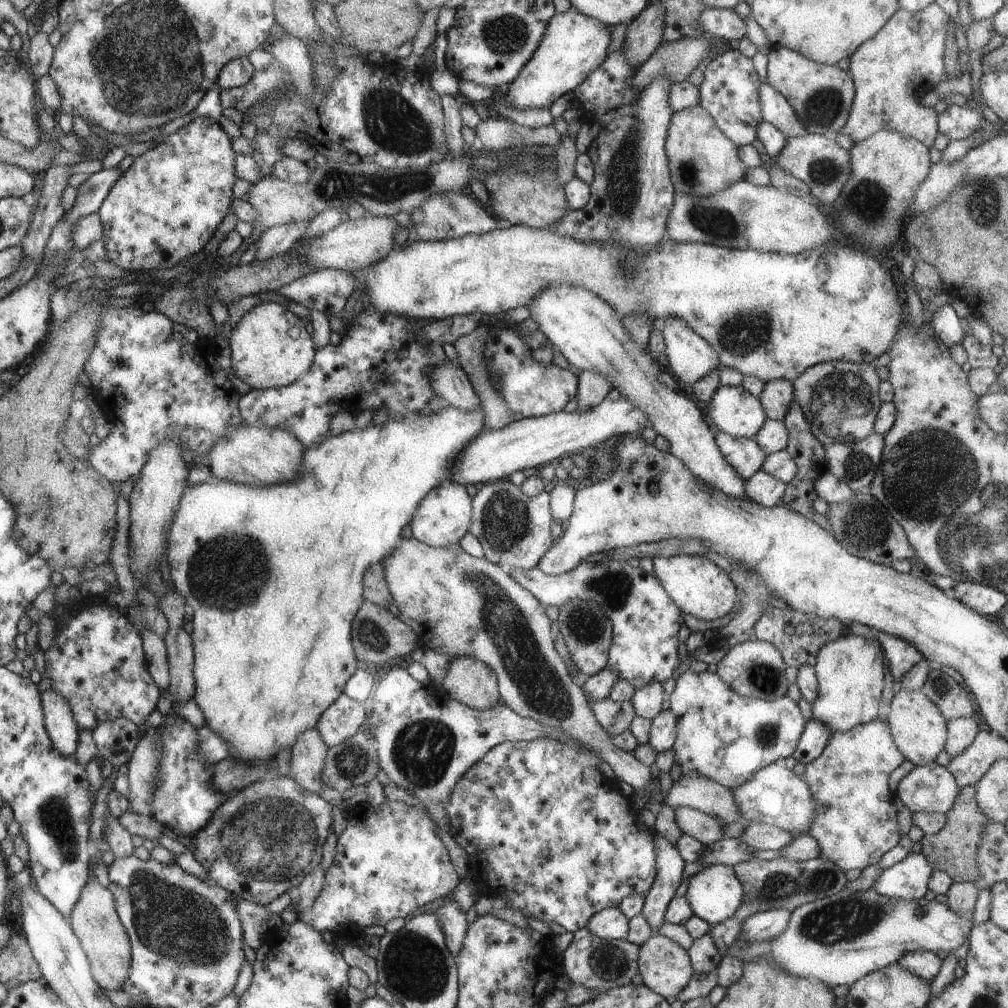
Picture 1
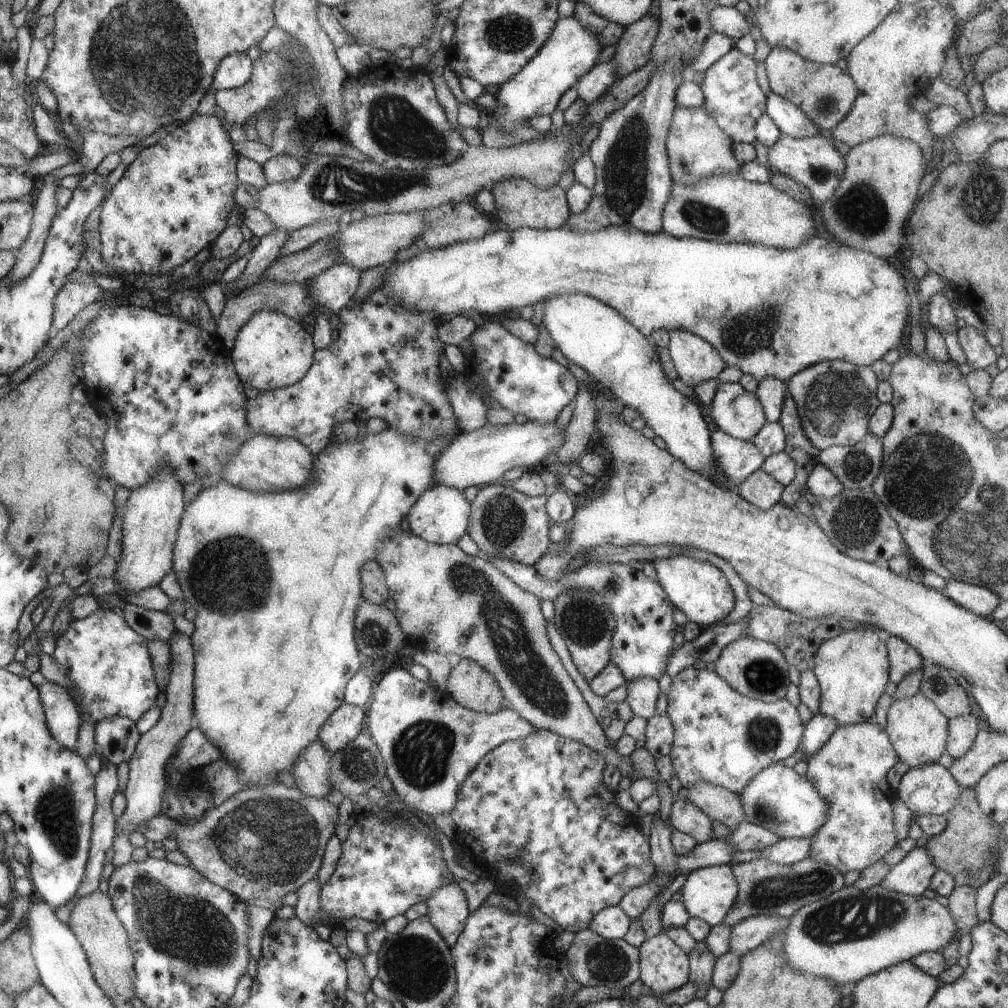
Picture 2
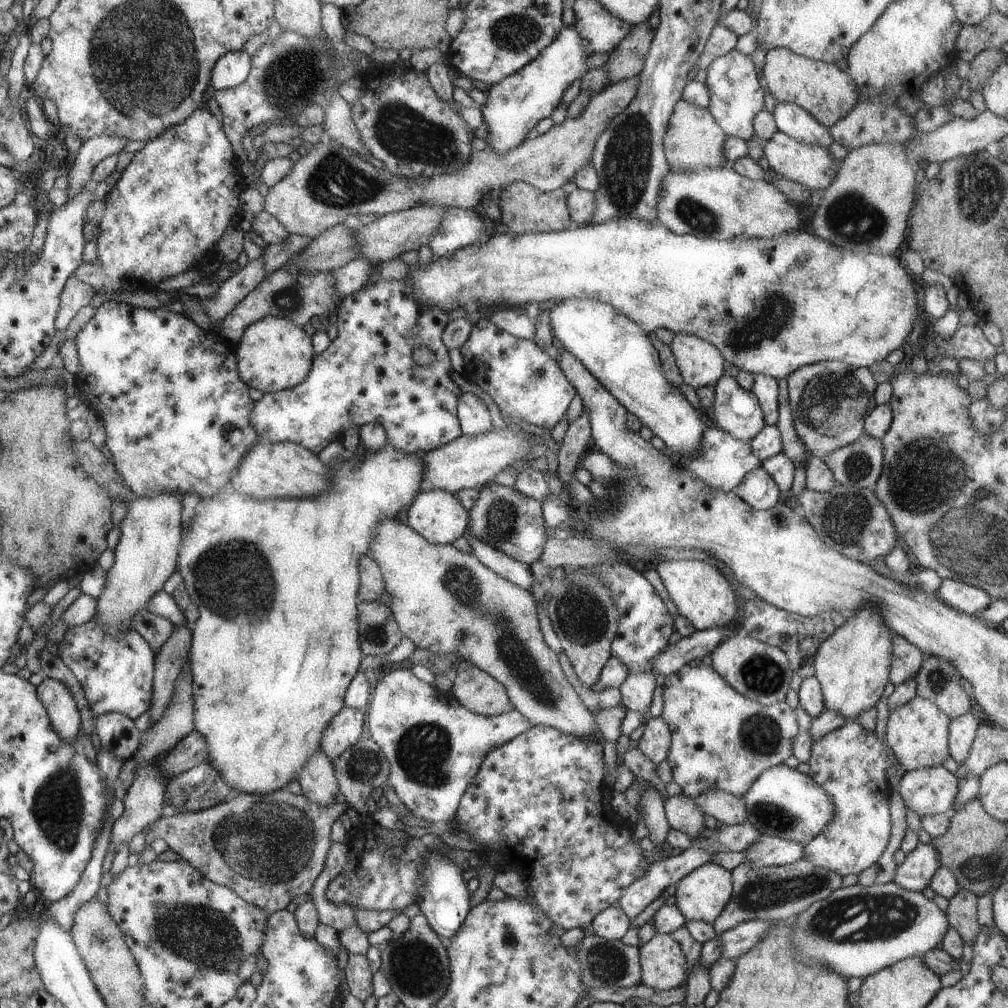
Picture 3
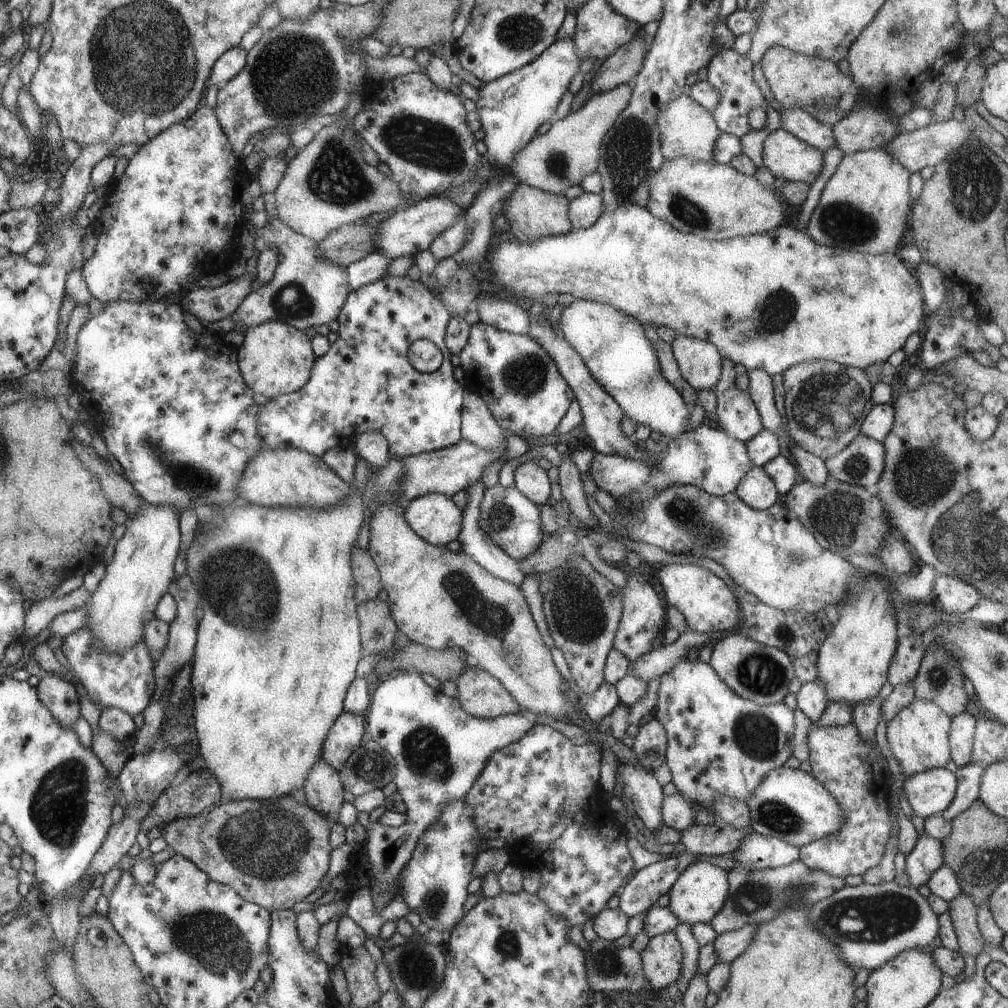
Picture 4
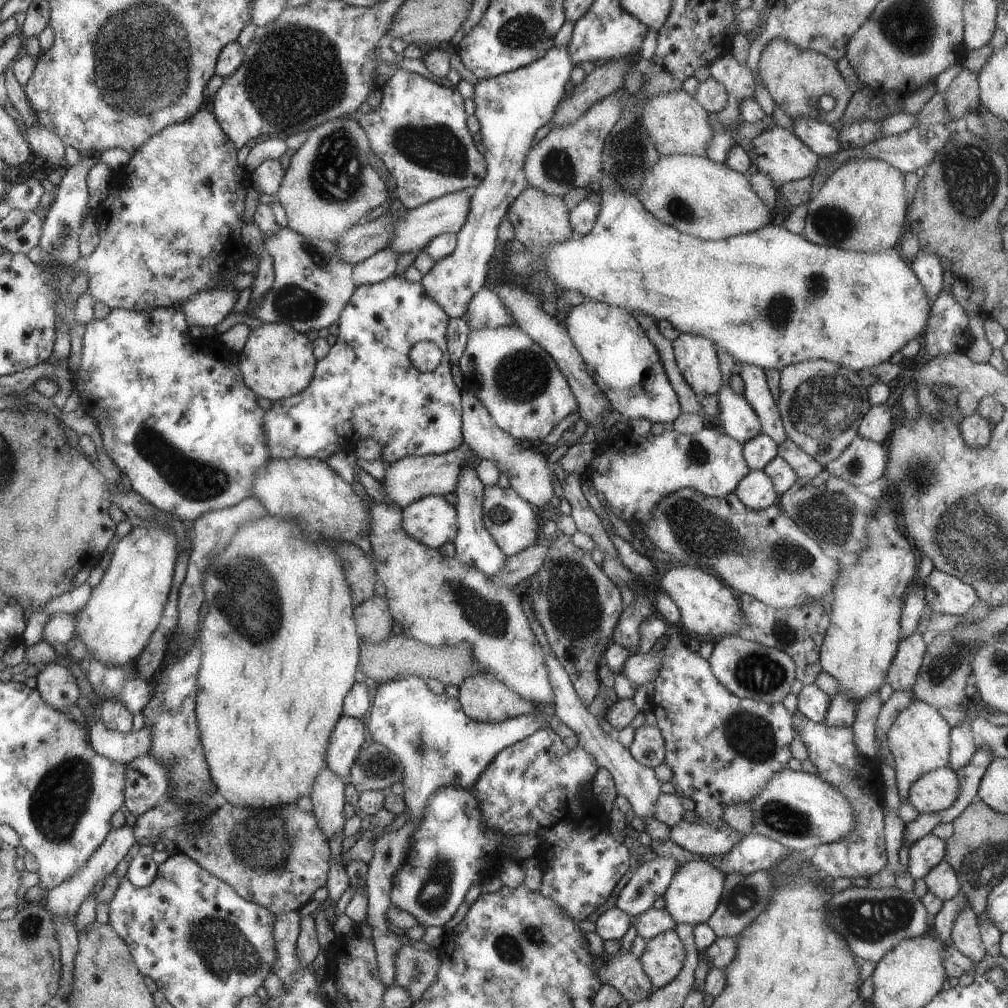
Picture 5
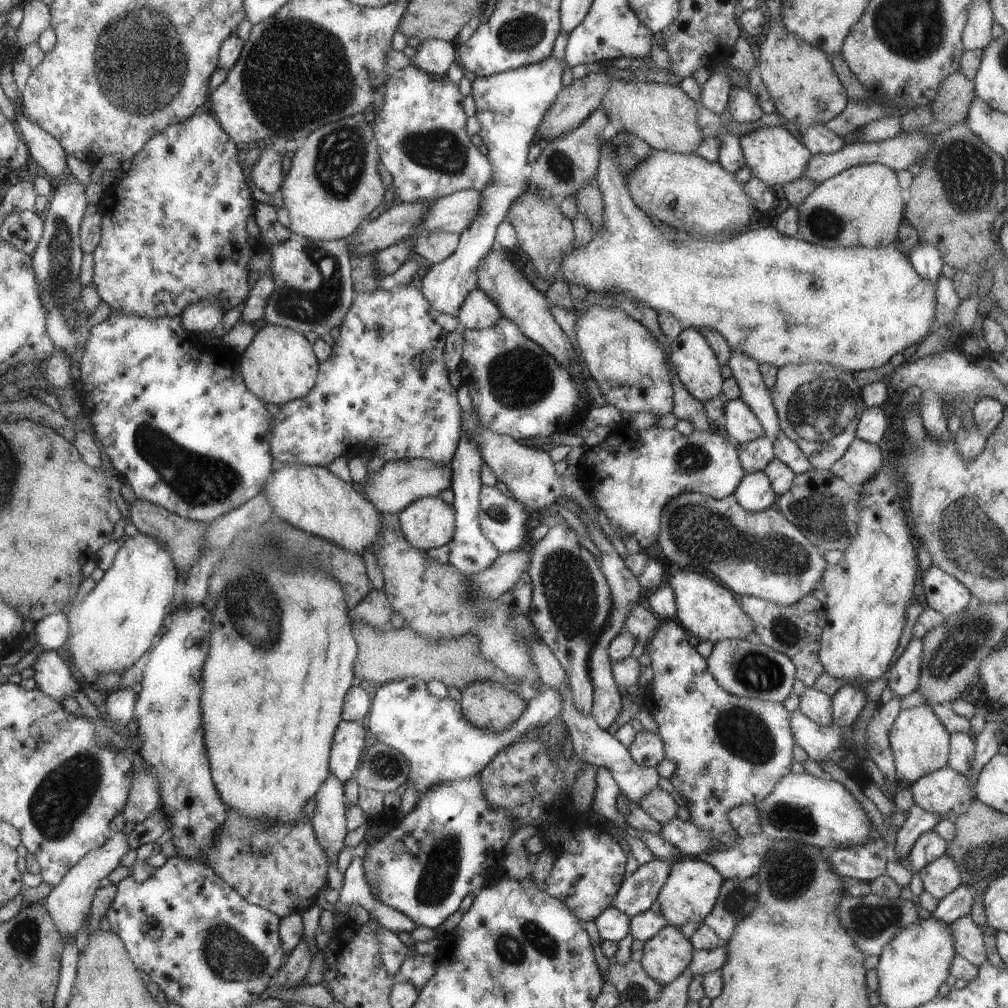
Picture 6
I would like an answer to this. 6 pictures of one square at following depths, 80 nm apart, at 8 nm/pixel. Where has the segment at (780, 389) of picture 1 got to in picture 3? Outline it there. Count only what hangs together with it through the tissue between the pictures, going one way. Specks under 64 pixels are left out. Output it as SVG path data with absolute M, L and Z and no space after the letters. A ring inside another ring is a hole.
M766 374L756 375L751 392L756 396L762 408L766 425L776 425L779 420L780 406L780 402L778 402L778 394L780 394L778 380Z

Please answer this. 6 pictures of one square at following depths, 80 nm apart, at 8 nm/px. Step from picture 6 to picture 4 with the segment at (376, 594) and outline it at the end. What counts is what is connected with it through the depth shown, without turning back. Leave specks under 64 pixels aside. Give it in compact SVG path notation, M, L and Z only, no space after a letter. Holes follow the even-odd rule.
M370 600L357 604L362 612L362 645L366 655L384 654L394 646L397 624L386 601Z

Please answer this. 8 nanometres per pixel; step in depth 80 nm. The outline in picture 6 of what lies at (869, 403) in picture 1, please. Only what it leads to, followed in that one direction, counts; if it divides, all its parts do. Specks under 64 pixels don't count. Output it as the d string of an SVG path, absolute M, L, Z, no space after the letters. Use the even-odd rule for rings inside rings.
M822 362L781 367L776 384L769 392L781 432L806 454L814 469L829 471L830 466L844 456L856 439L859 417L867 409L862 400L862 387L853 374L844 368Z

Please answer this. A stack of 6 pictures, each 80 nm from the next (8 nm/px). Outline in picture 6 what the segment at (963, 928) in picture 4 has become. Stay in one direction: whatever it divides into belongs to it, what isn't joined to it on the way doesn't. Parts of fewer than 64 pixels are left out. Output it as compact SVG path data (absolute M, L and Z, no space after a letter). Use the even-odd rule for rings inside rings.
M970 914L958 918L950 926L950 930L954 940L955 954L960 954L962 958L966 958L970 964L978 968L988 960L984 935L980 926L977 926L976 922L970 918Z

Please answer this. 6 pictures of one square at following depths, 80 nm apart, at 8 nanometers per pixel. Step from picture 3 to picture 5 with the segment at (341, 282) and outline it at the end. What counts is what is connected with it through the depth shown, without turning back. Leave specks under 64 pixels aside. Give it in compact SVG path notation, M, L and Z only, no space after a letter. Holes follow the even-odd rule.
M387 247L367 260L352 266L351 279L355 281L357 287L385 281L388 277L397 274L398 259L399 254Z

